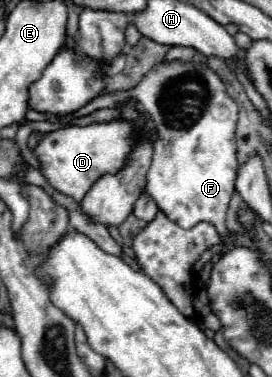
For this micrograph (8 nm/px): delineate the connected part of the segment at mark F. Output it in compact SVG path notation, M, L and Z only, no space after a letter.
M173 61L169 65L161 63L145 79L125 93L139 101L141 109L147 111L157 125L157 143L153 143L153 161L147 171L147 183L143 193L149 195L157 207L167 215L167 219L175 221L183 229L191 229L201 221L209 221L217 227L221 237L225 239L225 213L229 201L235 193L237 179L237 145L235 145L235 123L237 123L237 105L227 95L225 85L217 77L213 69L209 69L201 61L179 63Z

